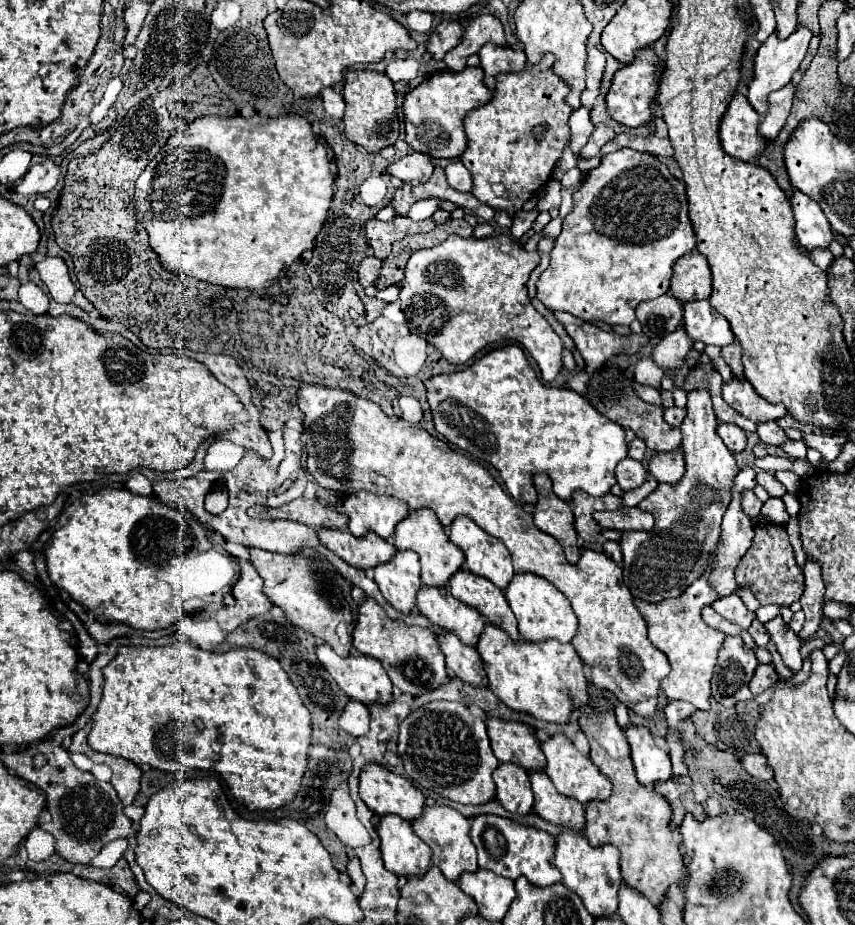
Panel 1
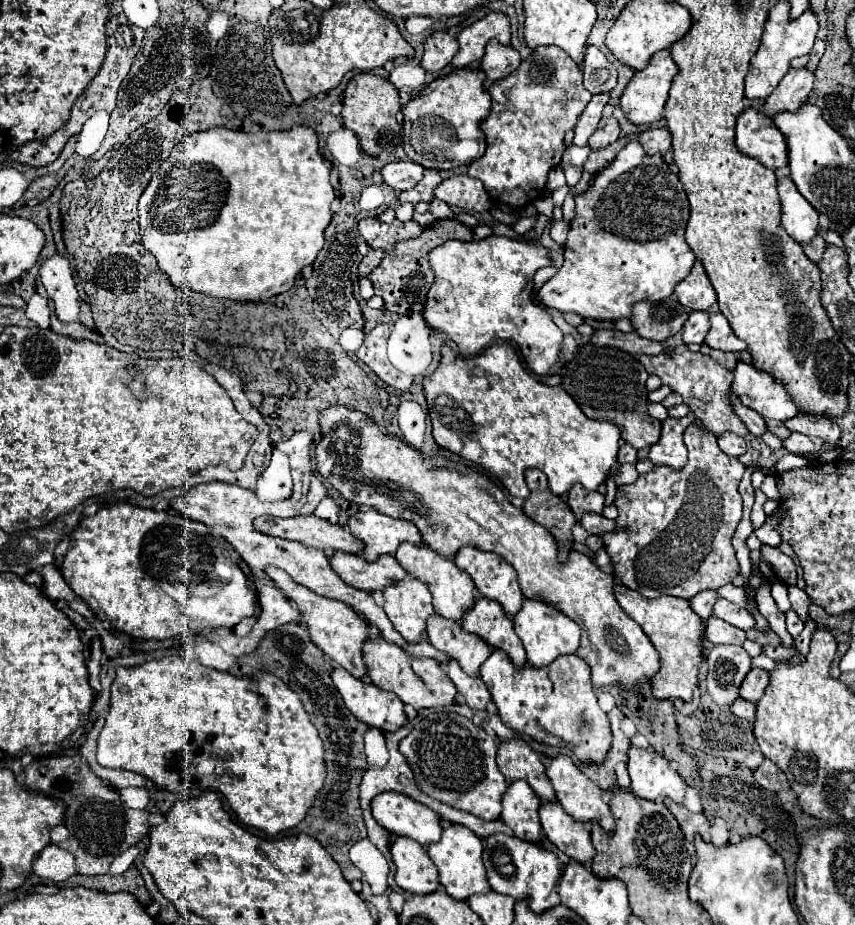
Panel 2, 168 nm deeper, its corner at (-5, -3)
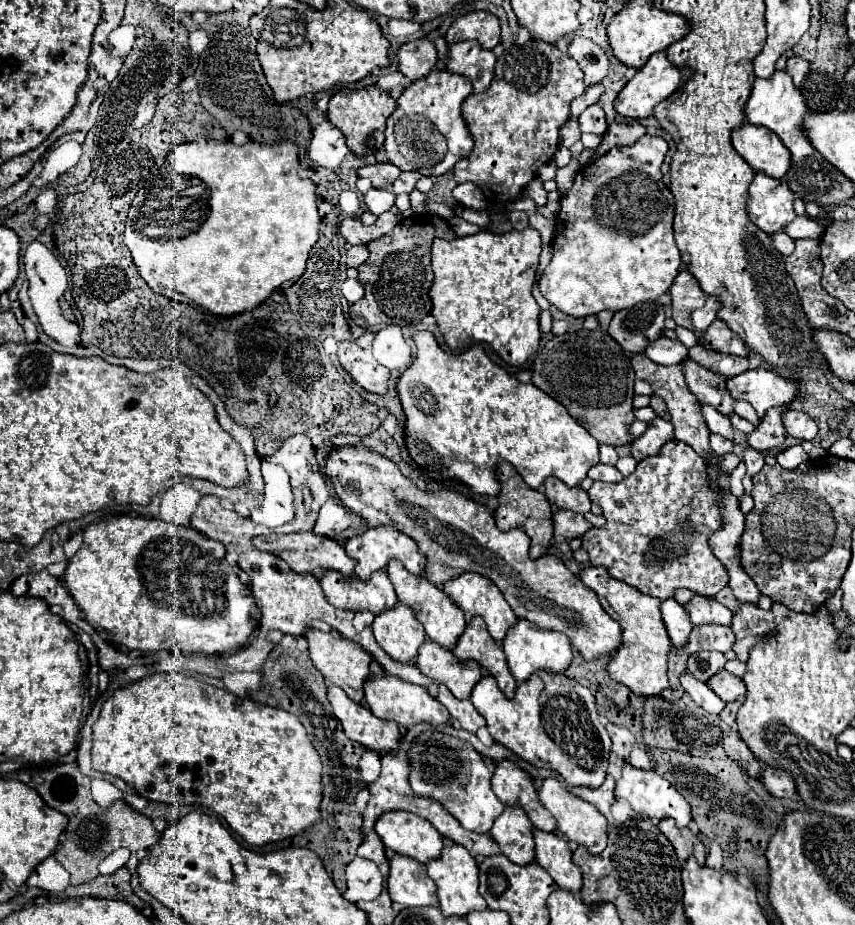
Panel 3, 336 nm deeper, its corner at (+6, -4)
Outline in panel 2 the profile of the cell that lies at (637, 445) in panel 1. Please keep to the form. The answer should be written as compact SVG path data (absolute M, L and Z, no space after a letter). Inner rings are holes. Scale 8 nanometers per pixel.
M623 443L621 449L619 449L619 457L617 457L621 463L637 463L637 449L631 447L629 443Z

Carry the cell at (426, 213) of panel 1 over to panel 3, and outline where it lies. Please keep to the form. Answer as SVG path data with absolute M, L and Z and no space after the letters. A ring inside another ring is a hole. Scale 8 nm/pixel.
M370 188L364 194L364 202L368 206L368 212L380 216L382 212L386 212L386 210L390 210L394 206L394 192L380 190L380 188Z

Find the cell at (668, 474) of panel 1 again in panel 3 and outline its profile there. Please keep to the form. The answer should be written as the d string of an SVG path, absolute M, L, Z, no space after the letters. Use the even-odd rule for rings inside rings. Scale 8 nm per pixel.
M654 418L652 422L648 422L646 432L632 442L632 456L640 462L646 456L652 456L656 452L660 452L660 448L674 438L674 427L670 421L662 420L662 418Z

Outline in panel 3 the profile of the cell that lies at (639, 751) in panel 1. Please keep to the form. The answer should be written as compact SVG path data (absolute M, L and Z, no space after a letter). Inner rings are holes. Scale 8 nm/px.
M626 764L622 768L622 776L616 780L616 788L614 794L618 798L628 800L628 804L632 806L632 810L642 816L652 820L652 824L658 824L664 818L674 818L676 824L680 828L686 828L688 822L692 820L692 812L690 812L690 804L680 796L680 792L668 782L664 780L660 774L656 774L654 770L638 770L630 764Z

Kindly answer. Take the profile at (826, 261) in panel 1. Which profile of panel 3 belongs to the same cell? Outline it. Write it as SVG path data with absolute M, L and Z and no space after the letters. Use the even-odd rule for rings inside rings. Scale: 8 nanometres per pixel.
M776 232L776 234L768 234L770 236L770 240L772 240L772 244L774 244L774 248L782 254L782 256L788 256L788 254L792 254L792 248L794 248L794 240L790 238L790 236L786 236L784 232Z

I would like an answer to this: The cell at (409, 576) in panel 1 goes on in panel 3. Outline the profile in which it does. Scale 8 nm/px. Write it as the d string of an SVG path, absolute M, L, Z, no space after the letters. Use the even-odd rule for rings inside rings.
M400 602L392 610L382 612L382 616L376 616L372 630L378 646L396 662L412 662L426 640L426 632L412 610Z

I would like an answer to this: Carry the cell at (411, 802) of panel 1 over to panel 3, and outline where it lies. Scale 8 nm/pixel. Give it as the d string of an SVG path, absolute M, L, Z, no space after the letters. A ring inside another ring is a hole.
M392 810L382 814L376 822L376 832L386 848L414 858L420 864L440 858L444 848L444 838L438 830L428 820L414 816L412 812Z

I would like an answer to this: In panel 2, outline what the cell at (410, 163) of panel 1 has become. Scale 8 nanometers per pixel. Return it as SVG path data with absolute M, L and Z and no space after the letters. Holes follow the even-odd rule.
M395 161L395 163L387 163L381 169L381 177L389 187L401 193L401 191L407 191L409 187L415 187L419 179L423 179L423 171L425 167L421 167L419 163Z

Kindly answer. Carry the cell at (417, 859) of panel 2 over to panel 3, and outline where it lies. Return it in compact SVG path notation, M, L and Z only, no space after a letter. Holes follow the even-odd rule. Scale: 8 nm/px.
M394 854L390 860L388 894L406 908L438 906L436 886L428 878L426 866L402 854Z

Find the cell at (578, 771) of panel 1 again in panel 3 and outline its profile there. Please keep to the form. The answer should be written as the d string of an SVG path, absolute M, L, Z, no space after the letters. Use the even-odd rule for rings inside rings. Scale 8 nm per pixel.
M546 778L538 796L542 806L550 810L550 814L556 818L556 824L558 824L556 828L568 842L576 842L578 846L584 846L590 854L600 854L606 848L608 822L592 804L580 800L578 796L572 796L556 778Z

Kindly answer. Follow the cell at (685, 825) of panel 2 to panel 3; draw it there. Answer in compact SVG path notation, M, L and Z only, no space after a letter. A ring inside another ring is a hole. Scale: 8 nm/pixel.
M672 818L662 820L658 824L658 828L670 840L670 844L674 846L674 852L676 852L676 856L680 860L688 860L690 856L694 856L698 860L698 864L704 866L706 848L704 848L704 844L702 844L702 840L698 836L694 836L688 828L678 828Z

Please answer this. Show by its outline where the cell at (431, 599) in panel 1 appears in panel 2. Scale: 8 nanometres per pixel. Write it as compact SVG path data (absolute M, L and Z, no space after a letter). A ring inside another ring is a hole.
M431 615L431 619L427 619L427 635L437 649L457 659L469 675L477 675L479 667L491 655L491 647L487 647L479 635L465 633L461 623L443 619L441 615Z

